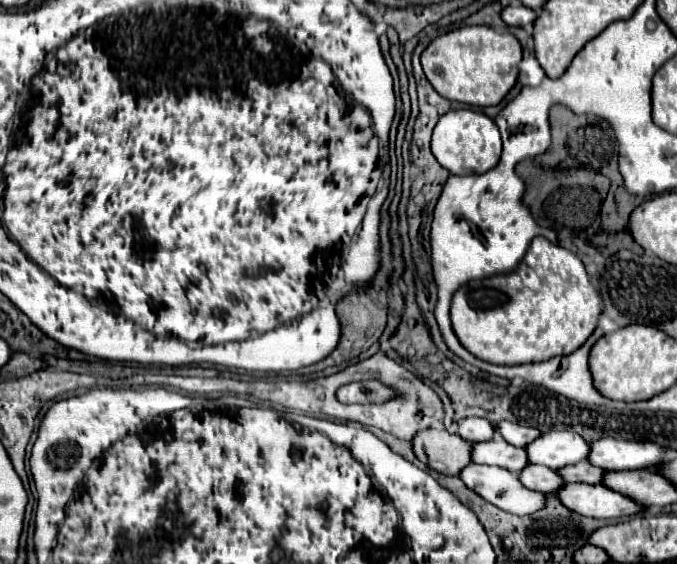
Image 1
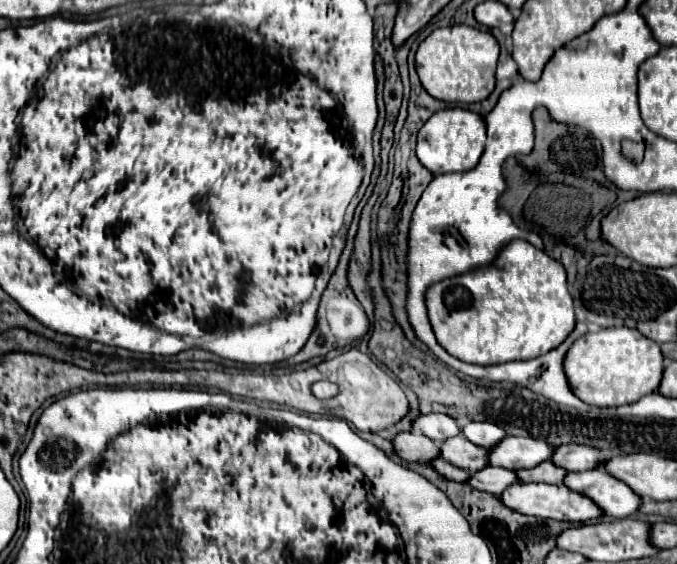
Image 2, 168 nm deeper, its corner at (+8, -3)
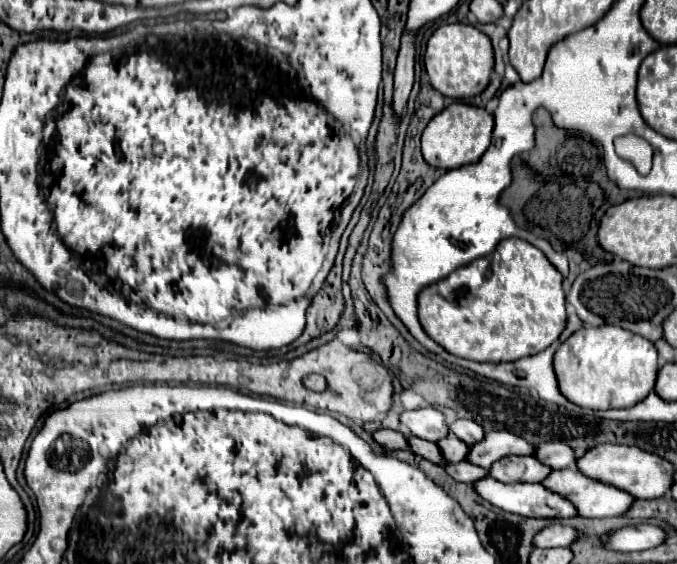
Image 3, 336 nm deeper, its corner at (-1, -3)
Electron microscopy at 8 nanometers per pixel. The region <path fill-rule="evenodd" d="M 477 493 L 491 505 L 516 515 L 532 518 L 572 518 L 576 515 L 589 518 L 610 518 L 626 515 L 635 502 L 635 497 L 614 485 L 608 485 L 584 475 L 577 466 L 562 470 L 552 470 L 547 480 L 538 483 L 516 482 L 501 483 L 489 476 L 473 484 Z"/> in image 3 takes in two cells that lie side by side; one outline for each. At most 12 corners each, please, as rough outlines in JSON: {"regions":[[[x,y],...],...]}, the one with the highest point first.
{"regions":[[[577,466],[552,470],[542,485],[585,518],[627,516],[630,493]],[[542,482],[473,486],[491,505],[523,517],[572,518],[574,503]]]}

